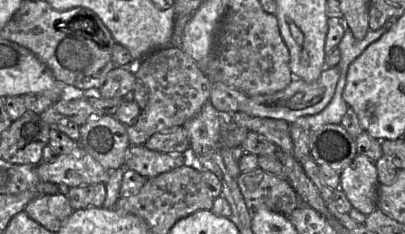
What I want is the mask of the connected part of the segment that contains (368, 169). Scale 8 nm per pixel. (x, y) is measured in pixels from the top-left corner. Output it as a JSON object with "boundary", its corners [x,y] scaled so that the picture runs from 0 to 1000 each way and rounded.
{"boundary":[[[884,658],[840,739],[837,803],[872,889],[909,923],[931,893],[931,718],[914,675]]]}

